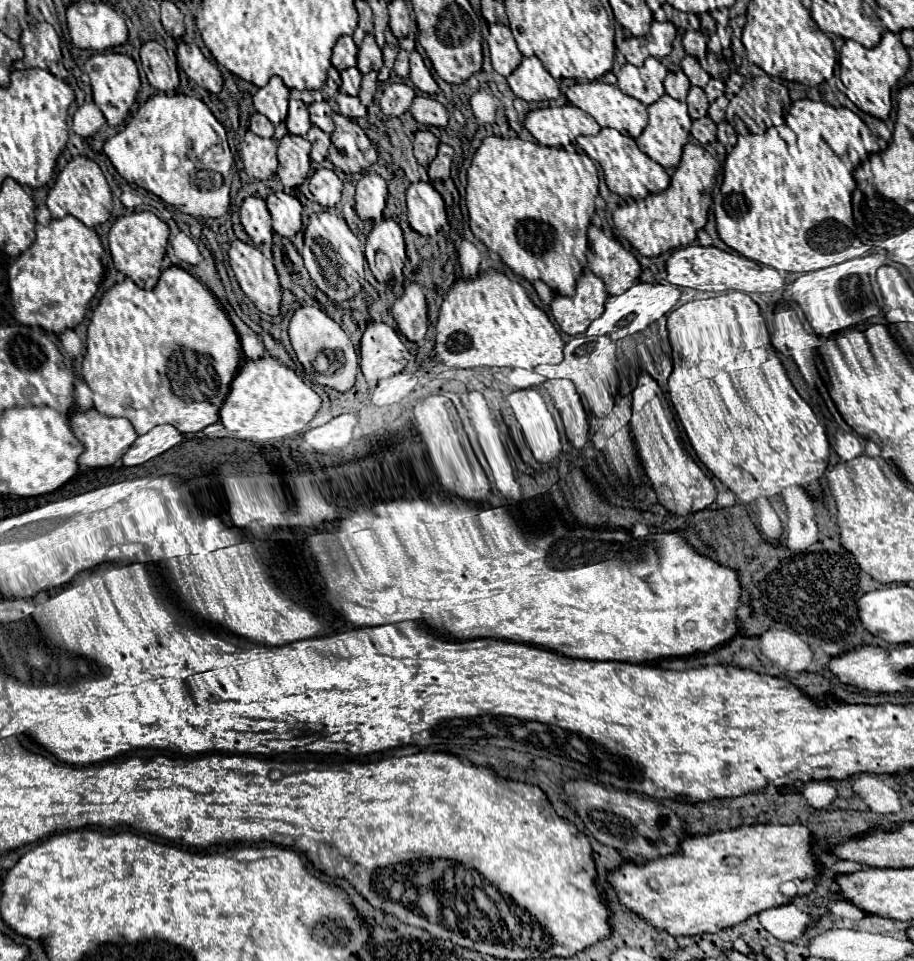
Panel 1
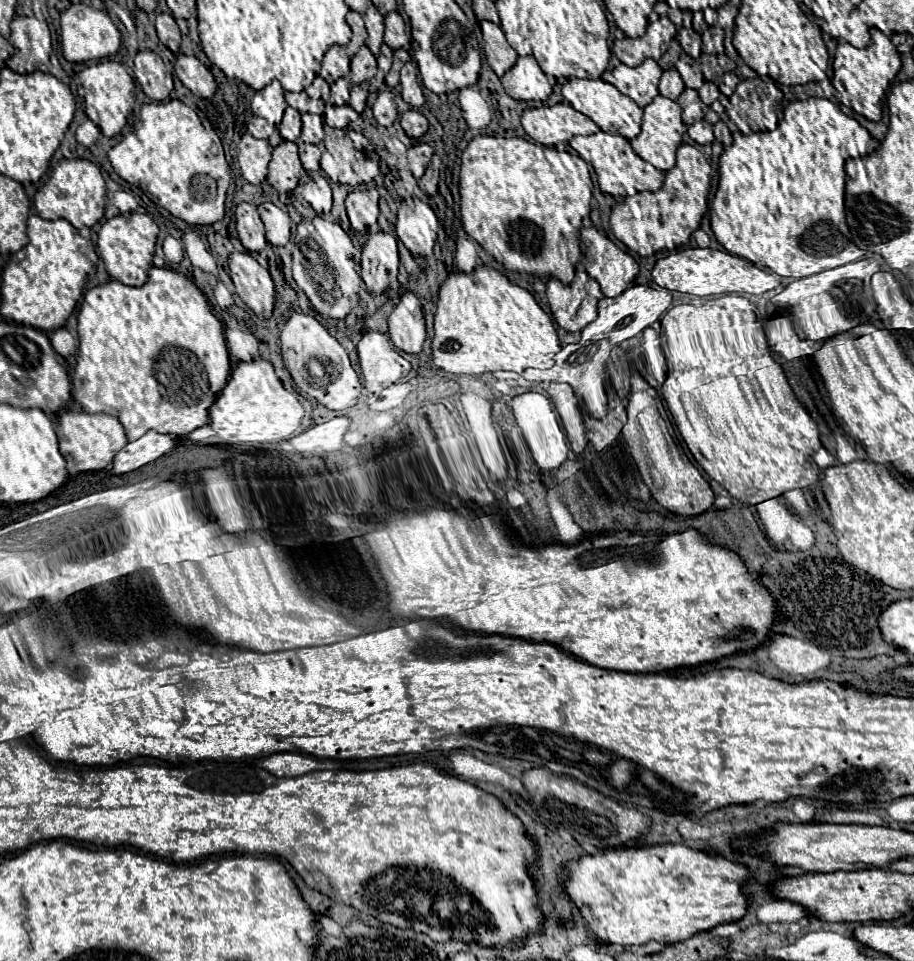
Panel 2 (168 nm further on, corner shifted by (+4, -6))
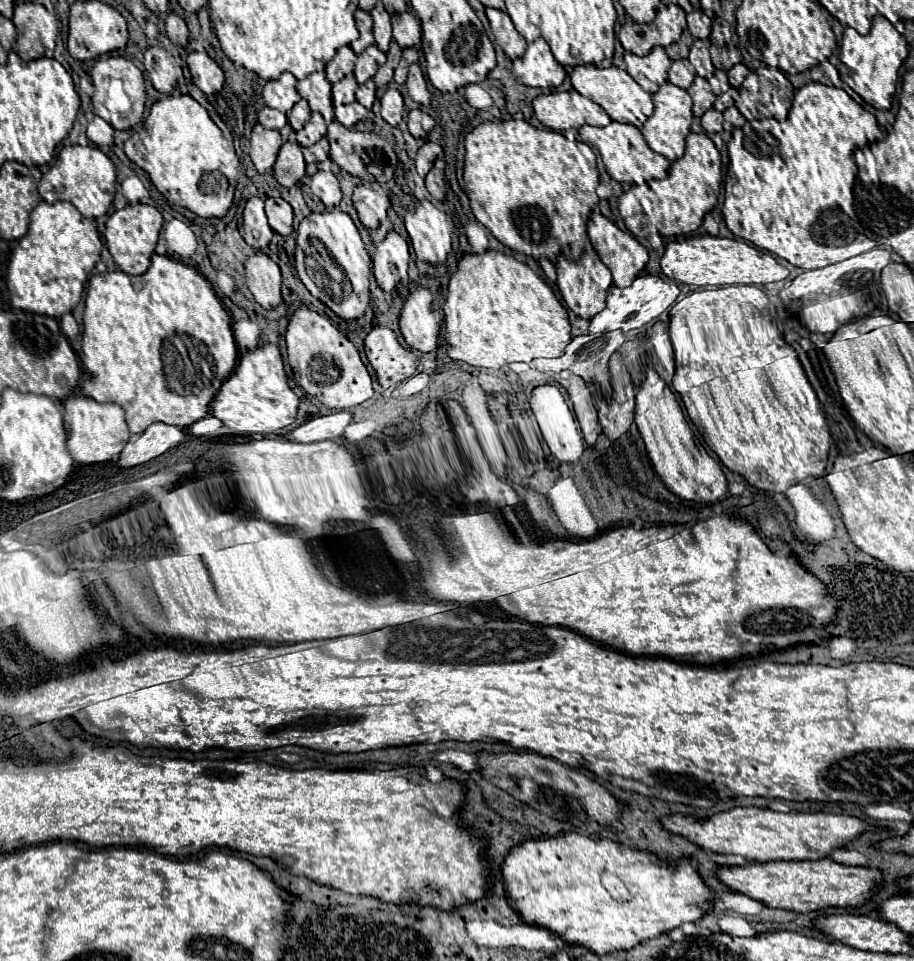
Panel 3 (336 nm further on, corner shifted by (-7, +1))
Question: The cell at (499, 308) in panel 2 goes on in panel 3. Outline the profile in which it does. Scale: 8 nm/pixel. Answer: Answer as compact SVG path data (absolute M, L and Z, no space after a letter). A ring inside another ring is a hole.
M486 250L482 254L464 254L464 258L458 262L458 270L452 274L450 284L448 284L448 296L446 296L446 304L444 304L444 320L446 320L446 342L452 346L448 350L448 356L452 360L462 360L470 366L478 366L478 368L502 368L510 362L530 362L534 358L556 358L564 354L564 348L570 344L572 334L570 334L570 322L568 322L568 312L566 308L560 304L560 300L554 296L552 288L524 262L518 262L514 256L506 256L498 250Z

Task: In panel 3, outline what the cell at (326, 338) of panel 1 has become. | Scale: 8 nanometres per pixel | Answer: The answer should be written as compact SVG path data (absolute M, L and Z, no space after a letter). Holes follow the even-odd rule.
M306 306L298 308L288 322L286 344L288 344L288 364L294 372L296 382L304 388L306 394L314 396L324 406L336 410L348 410L372 398L374 394L372 380L364 362L360 360L358 350L340 330L336 330L318 312L308 310Z

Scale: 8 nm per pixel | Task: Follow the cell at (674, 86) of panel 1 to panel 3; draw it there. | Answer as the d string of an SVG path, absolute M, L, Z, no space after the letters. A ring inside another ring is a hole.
M674 60L672 66L670 66L670 74L668 74L668 80L678 86L678 88L688 88L694 80L696 72L692 68L692 64L688 60Z

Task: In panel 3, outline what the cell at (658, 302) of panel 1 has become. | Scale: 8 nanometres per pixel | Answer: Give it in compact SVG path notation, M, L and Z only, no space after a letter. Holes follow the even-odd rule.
M650 274L638 276L628 288L610 286L608 298L606 298L606 308L590 320L590 333L588 331L587 334L602 336L602 332L610 332L610 330L628 332L628 330L634 330L634 328L642 328L650 320L658 318L666 308L670 308L676 302L678 294L680 294L680 290L678 290L676 282L662 280L660 276L650 276Z

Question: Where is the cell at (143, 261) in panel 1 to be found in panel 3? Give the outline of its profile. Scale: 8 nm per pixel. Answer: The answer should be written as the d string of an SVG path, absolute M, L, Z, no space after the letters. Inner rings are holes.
M128 204L122 210L114 210L106 222L106 246L114 258L114 262L120 266L122 272L140 276L148 270L150 266L150 256L154 254L156 242L158 242L158 232L162 228L162 214L148 204Z

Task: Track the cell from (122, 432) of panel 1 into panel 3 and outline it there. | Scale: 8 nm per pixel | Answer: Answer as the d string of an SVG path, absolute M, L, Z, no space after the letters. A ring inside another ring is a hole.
M70 396L64 400L64 428L68 434L70 456L80 464L98 464L108 462L112 456L120 454L130 438L130 430L124 420L124 410L118 404L106 402L100 404L92 398Z

